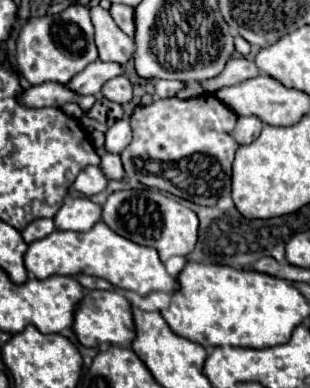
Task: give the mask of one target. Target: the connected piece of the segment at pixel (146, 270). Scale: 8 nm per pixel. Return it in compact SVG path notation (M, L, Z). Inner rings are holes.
M103 221L85 233L75 231L53 231L45 239L39 239L29 245L25 255L25 267L31 277L47 279L51 275L93 275L107 279L113 287L135 291L147 295L153 291L173 293L177 281L167 273L165 265L159 259L159 253L151 247L137 245L115 231L111 231Z

